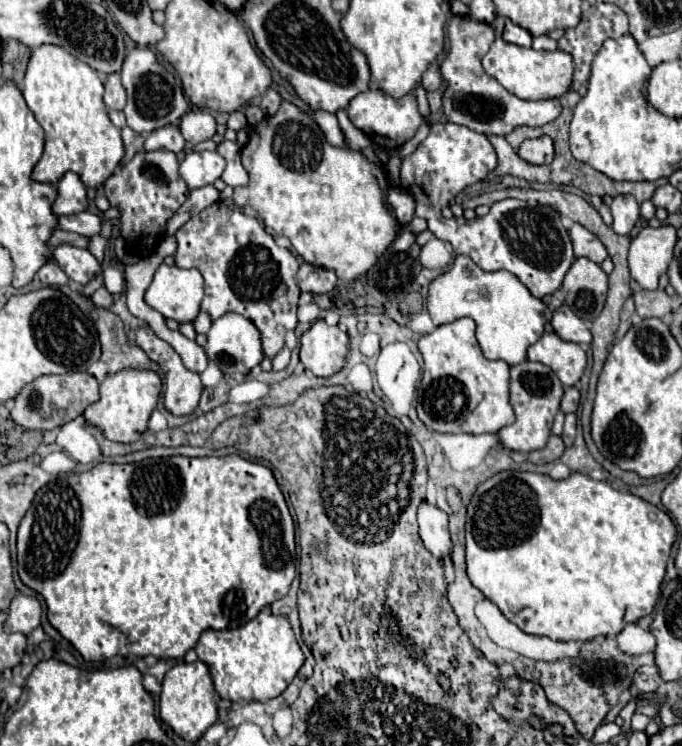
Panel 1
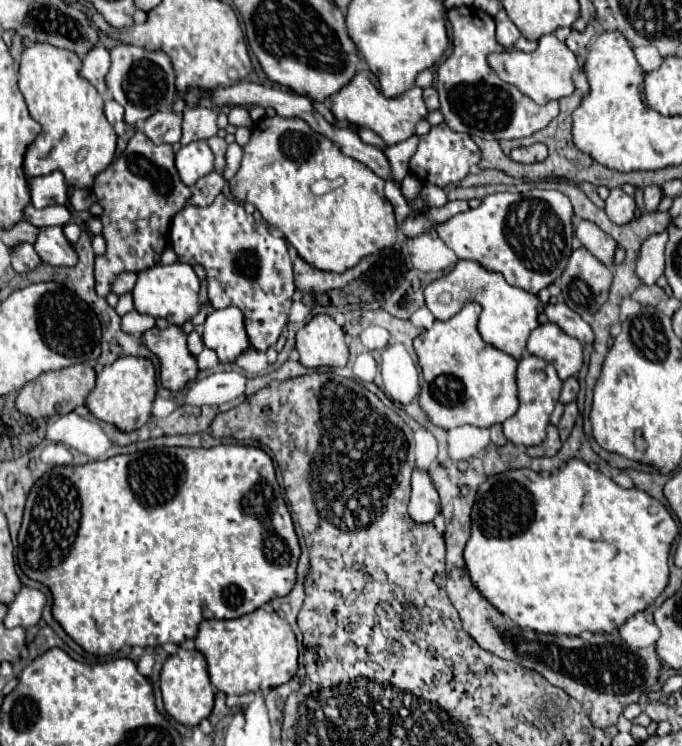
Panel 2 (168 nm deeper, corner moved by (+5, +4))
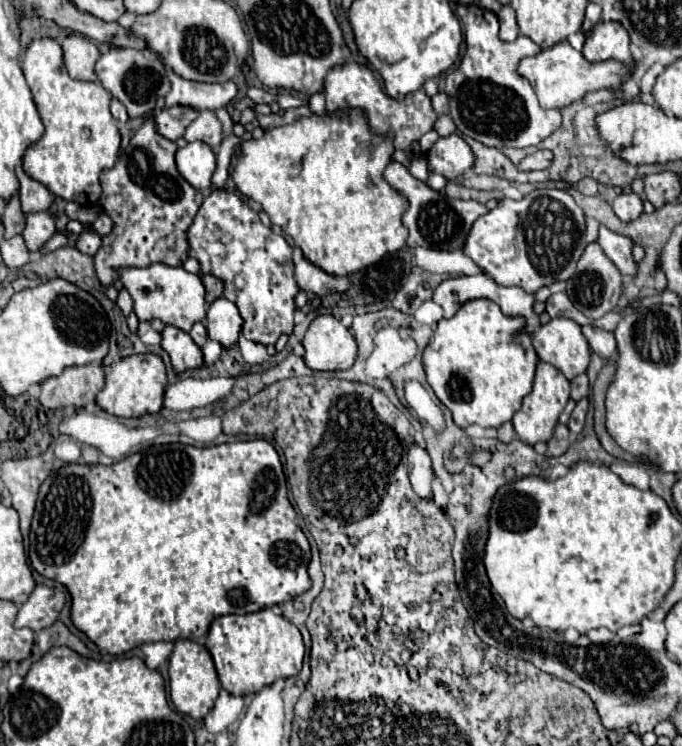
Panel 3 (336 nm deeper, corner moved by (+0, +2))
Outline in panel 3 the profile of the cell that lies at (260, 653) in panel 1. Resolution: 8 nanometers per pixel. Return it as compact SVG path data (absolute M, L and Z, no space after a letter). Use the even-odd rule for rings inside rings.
M269 608L245 616L229 614L215 618L205 636L205 646L213 656L221 686L233 696L253 694L279 678L297 676L305 654L297 626L283 616L273 614Z

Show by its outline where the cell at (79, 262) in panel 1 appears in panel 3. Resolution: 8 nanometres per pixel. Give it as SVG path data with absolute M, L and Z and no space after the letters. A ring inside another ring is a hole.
M47 212L27 214L27 226L23 230L23 238L31 252L39 252L53 234L55 234L55 220Z

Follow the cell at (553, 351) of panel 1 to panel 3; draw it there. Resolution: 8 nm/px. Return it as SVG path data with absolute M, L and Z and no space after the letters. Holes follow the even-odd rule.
M553 318L531 338L539 360L557 366L567 380L573 380L587 370L591 352L577 322L569 318Z

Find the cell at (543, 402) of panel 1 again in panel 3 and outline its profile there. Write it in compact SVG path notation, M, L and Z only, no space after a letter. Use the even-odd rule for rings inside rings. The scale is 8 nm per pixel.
M539 362L537 372L535 372L533 390L529 396L525 396L521 410L511 420L515 426L517 438L529 446L535 446L537 442L547 442L553 436L553 428L555 428L557 418L563 412L567 400L569 400L569 380L553 364Z

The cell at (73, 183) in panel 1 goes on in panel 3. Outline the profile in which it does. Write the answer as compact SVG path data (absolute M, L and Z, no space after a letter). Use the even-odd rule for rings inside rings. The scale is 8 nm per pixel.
M17 164L15 168L17 178L21 182L21 190L19 190L19 198L21 198L21 206L27 214L35 214L35 212L47 212L49 206L53 204L55 196L51 194L51 190L47 186L43 186L41 182L29 178L21 164Z

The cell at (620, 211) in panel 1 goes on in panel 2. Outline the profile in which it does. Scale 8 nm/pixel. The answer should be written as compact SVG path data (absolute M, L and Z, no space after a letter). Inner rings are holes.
M622 188L610 190L610 196L606 198L606 214L614 224L628 224L636 214L634 198L628 196Z

